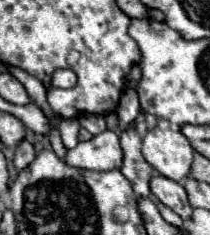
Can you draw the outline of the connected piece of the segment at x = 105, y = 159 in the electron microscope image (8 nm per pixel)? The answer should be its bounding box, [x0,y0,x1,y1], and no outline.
[66,131,122,171]

